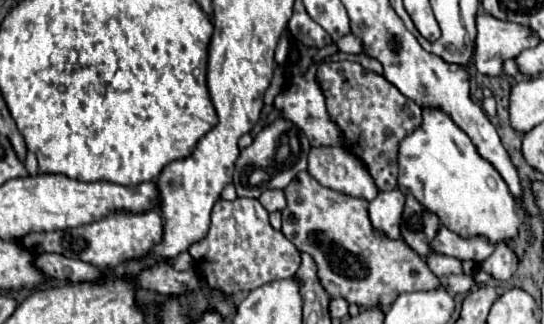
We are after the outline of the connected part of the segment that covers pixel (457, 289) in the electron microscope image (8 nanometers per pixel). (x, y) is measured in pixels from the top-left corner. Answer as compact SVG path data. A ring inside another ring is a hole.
M455 275L447 279L447 287L451 289L451 293L469 293L471 287L475 287L475 279L469 275Z

